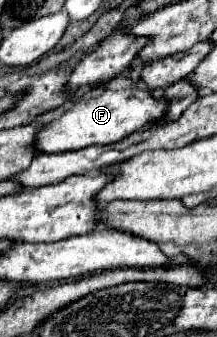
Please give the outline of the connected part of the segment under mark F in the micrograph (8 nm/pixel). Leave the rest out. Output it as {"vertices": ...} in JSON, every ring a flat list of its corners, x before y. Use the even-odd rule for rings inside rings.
{"vertices":[[123,89,123,91,101,91,89,97,83,97,73,103,69,111,61,117,51,119,35,135,33,149,37,153,61,153,77,151,89,145,109,145,125,139,127,135,143,129,147,123,165,115,165,99,157,99,151,91,145,89]]}

